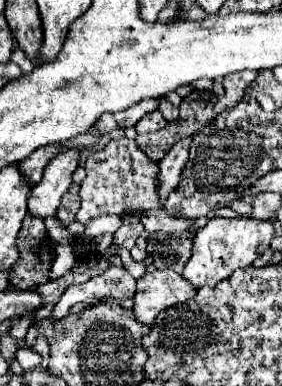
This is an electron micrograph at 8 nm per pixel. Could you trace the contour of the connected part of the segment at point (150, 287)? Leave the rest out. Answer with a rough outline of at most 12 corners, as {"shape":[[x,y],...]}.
{"shape":[[152,271],[136,283],[134,317],[150,325],[170,305],[194,297],[176,271]]}

